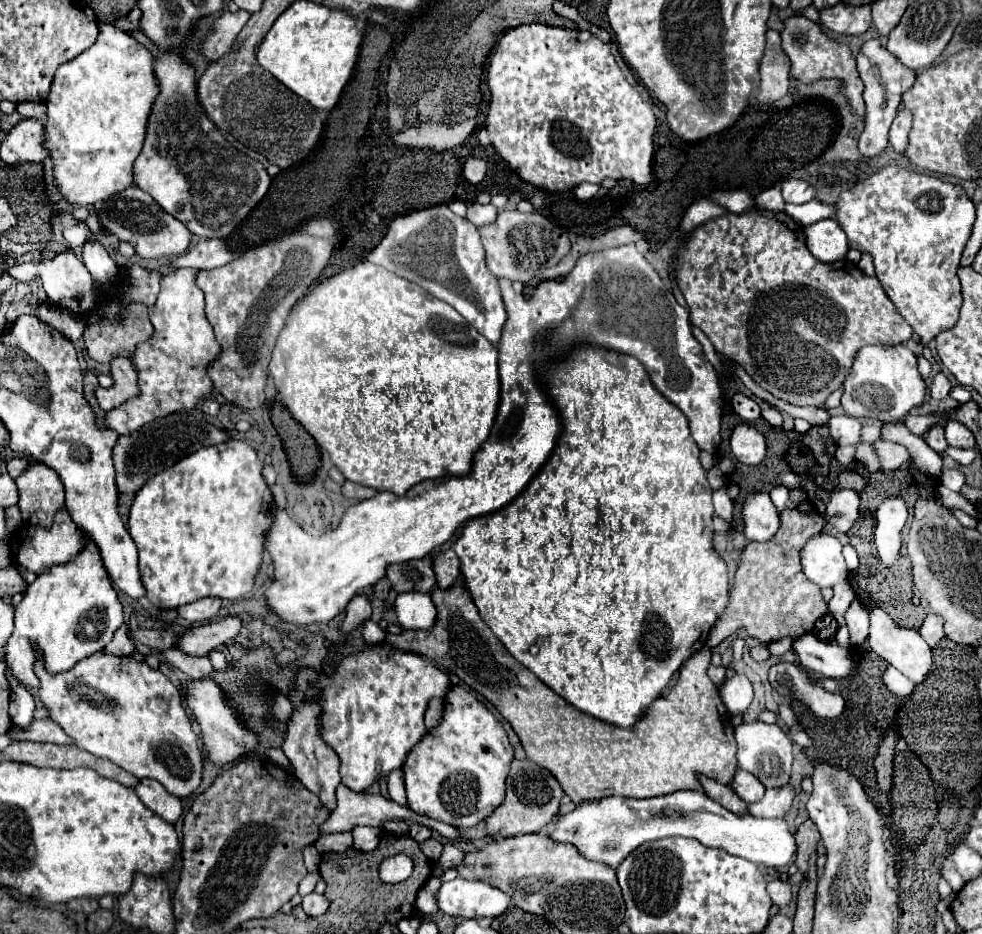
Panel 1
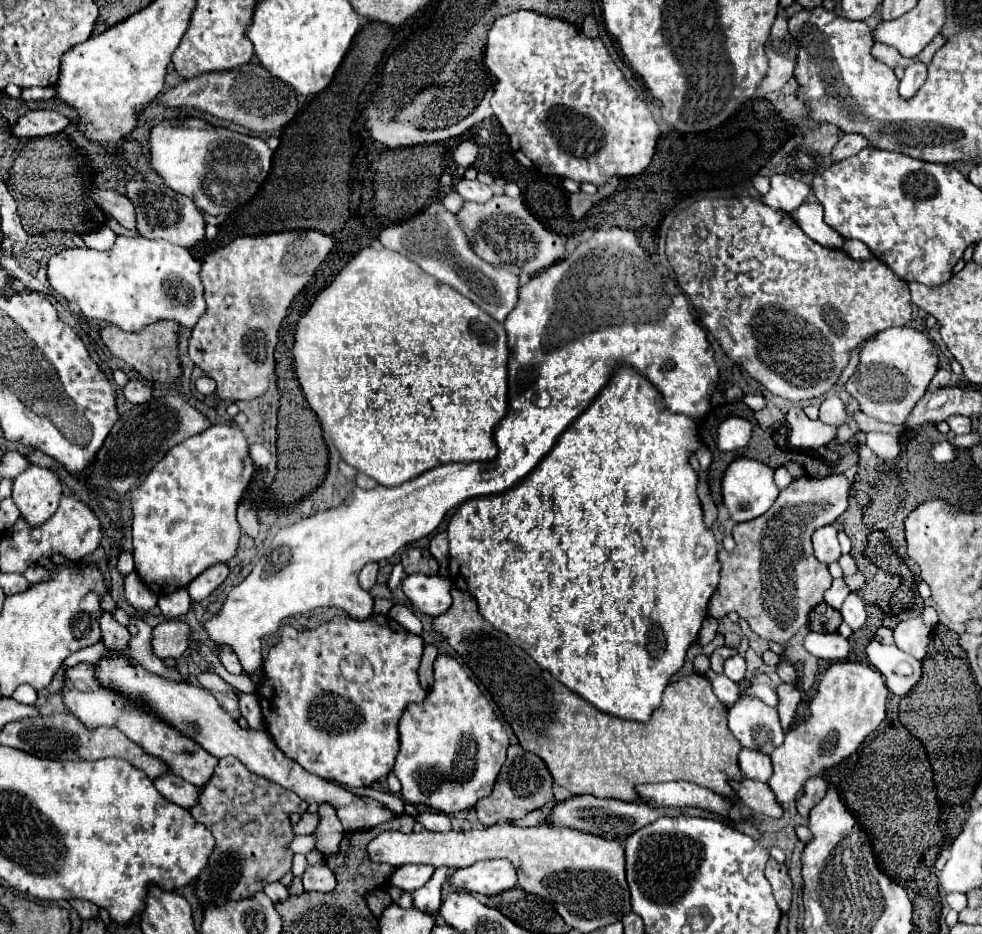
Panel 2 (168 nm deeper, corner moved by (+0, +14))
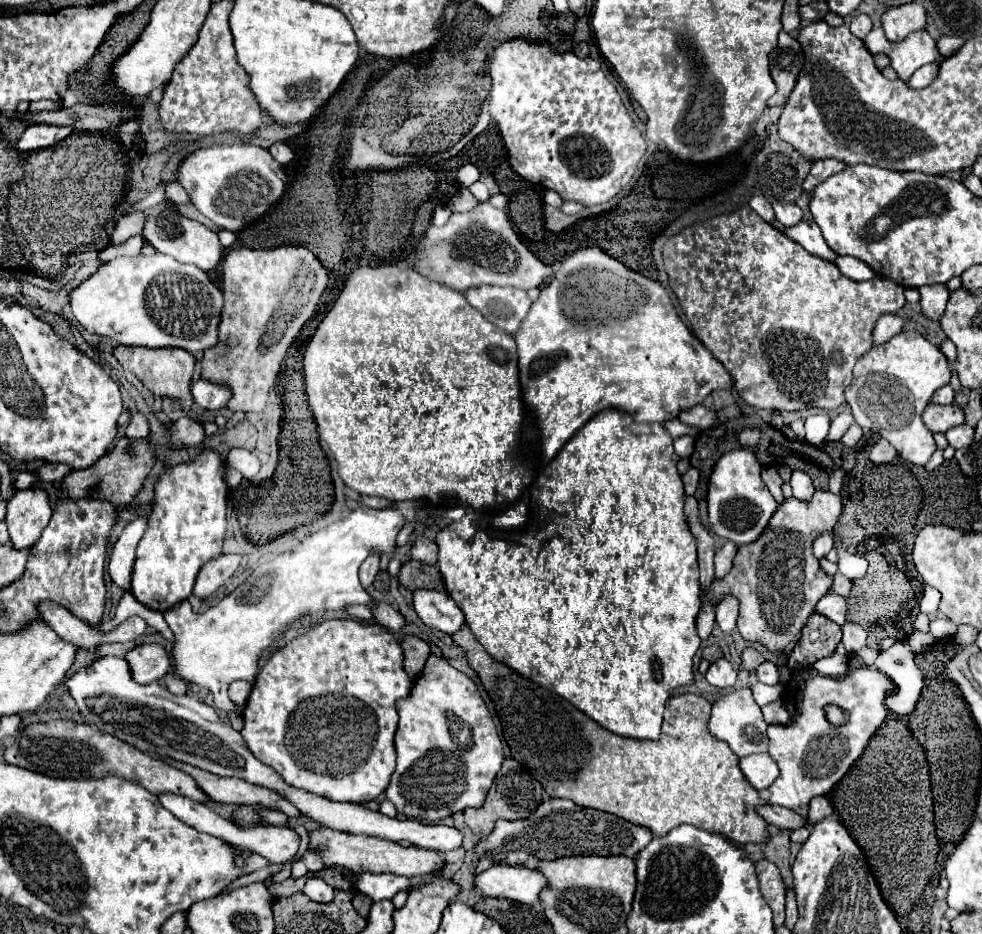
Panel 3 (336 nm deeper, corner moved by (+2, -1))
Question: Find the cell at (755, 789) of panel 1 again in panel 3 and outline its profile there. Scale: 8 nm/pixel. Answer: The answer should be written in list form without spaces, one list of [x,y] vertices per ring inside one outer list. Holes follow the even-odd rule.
[[[753,754],[753,756],[741,758],[739,760],[739,768],[745,774],[747,782],[753,788],[757,788],[759,792],[767,790],[775,782],[775,778],[779,776],[779,768],[771,760],[769,754]]]

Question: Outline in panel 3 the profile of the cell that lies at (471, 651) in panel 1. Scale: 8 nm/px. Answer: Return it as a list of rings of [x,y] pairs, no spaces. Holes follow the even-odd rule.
[[[467,624],[451,638],[457,646],[463,648],[469,666],[477,672],[481,684],[485,686],[501,720],[503,736],[507,738],[511,756],[529,768],[529,772],[541,782],[551,798],[569,798],[579,806],[605,810],[629,820],[631,824],[647,826],[655,836],[663,836],[675,826],[691,824],[699,826],[701,830],[727,836],[735,844],[763,844],[767,840],[767,824],[755,812],[757,804],[765,804],[765,800],[761,800],[757,790],[751,788],[751,784],[745,780],[743,772],[739,770],[739,758],[733,756],[729,744],[713,738],[709,732],[707,720],[711,716],[711,702],[707,698],[697,694],[669,698],[665,704],[661,738],[655,742],[623,738],[601,728],[595,720],[585,716],[561,696],[533,684],[503,662],[497,662],[485,648],[481,648]]]

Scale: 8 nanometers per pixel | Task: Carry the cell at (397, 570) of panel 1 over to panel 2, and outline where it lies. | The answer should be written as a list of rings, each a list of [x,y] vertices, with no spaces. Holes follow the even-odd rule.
[[[409,547],[403,557],[401,563],[405,567],[405,573],[423,573],[423,575],[437,575],[439,573],[439,563],[437,559],[423,547]]]

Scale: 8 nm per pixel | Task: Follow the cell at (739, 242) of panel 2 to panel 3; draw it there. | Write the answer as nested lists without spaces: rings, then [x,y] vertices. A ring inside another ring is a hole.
[[[743,206],[729,214],[719,214],[719,216],[707,218],[703,222],[691,224],[691,226],[683,228],[681,232],[677,232],[675,236],[667,238],[667,242],[663,246],[663,260],[665,260],[665,272],[669,274],[669,286],[675,292],[675,296],[679,298],[679,304],[693,328],[693,334],[727,368],[739,396],[755,408],[771,408],[771,410],[781,410],[781,412],[783,410],[787,410],[787,412],[805,410],[805,408],[815,408],[815,406],[825,408],[825,410],[839,408],[845,402],[843,392],[853,380],[851,372],[853,372],[855,362],[859,360],[861,354],[871,350],[871,332],[875,328],[875,322],[879,320],[879,316],[897,314],[905,306],[903,286],[899,286],[897,282],[893,282],[889,278],[881,278],[881,276],[873,276],[871,280],[865,280],[865,282],[855,282],[855,280],[845,278],[833,262],[827,262],[823,258],[809,254],[805,248],[801,248],[799,244],[789,240],[783,232],[779,232],[771,224],[767,224],[749,206]]]

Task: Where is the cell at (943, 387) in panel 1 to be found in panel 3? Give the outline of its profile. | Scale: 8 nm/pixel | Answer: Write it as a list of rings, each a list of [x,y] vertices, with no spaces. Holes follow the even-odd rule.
[[[945,384],[945,386],[941,386],[941,388],[933,394],[931,402],[933,402],[933,404],[953,404],[953,396],[955,396],[953,388],[951,388],[949,384]]]

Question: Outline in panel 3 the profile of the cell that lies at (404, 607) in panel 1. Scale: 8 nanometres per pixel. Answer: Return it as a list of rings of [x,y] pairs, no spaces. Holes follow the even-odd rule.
[[[415,590],[413,608],[425,626],[437,628],[445,634],[453,634],[465,624],[463,612],[447,592]]]

